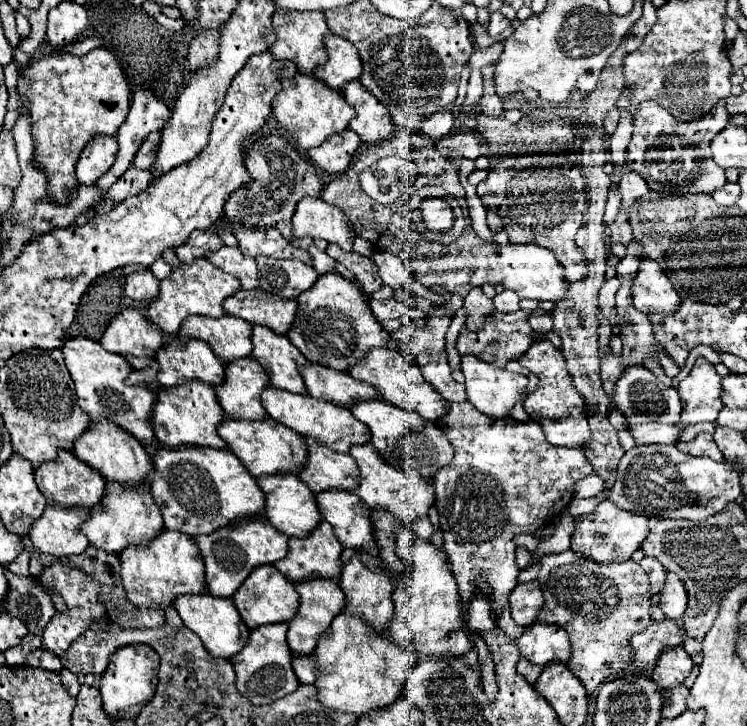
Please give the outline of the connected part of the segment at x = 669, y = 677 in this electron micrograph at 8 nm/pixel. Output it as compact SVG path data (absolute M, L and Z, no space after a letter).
M683 645L673 647L673 649L663 649L651 673L651 679L661 689L671 689L673 685L681 685L685 677L691 673L691 669L693 669L693 661L683 649Z

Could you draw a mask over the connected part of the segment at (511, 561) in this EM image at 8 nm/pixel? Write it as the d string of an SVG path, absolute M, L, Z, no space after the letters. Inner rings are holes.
M435 307L427 317L425 327L417 329L417 337L409 345L409 351L415 355L423 377L449 401L449 413L443 415L437 425L453 445L455 457L433 477L433 487L437 495L445 553L465 605L463 631L479 649L477 657L481 663L481 685L493 703L499 691L495 669L481 635L469 631L469 601L477 589L483 591L481 583L487 583L491 589L491 613L497 621L497 617L509 605L509 595L515 589L519 575L513 537L519 533L533 533L541 525L547 525L559 517L559 513L563 513L573 499L575 483L581 477L591 475L593 467L581 447L553 447L545 439L543 429L535 419L517 421L511 415L495 419L475 409L467 401L465 385L453 381L451 377L451 367L445 353L445 333L449 325L451 317L445 315L445 309Z

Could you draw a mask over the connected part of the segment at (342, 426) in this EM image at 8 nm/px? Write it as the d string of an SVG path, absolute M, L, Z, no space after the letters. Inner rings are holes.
M269 387L263 391L263 407L267 409L267 415L281 425L297 431L301 437L311 437L317 443L337 451L337 453L349 453L353 445L363 445L371 441L371 431L365 423L359 423L349 407L331 405L329 401L319 401L309 395L297 395L289 391L281 391L275 387Z

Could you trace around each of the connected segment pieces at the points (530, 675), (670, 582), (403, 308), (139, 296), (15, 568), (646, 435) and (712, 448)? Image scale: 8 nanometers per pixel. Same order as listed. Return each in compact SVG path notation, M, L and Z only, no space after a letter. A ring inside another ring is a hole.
M519 659L519 663L517 663L517 671L531 683L531 685L535 685L535 681L537 681L537 677L541 675L541 671L543 671L543 667L539 667L539 665L535 665L535 663L531 663L531 661L527 661L527 659Z
M667 573L665 587L659 593L659 607L669 619L681 619L687 609L687 591L683 581L675 577L675 573Z
M369 299L369 305L371 305L373 315L375 315L379 321L397 319L397 317L405 315L405 313L413 307L411 303L405 303L405 301L399 301L399 299L387 299L387 301L375 301L375 299Z
M151 271L131 273L125 283L125 295L137 303L151 301L159 293L159 281L151 275Z
M28 536L22 537L22 543L24 546L23 553L21 553L21 555L19 555L15 561L10 563L7 568L16 575L29 576L29 561L34 546Z
M647 423L647 425L635 425L635 427L631 427L631 435L637 439L637 445L675 443L683 431L685 431L683 423L675 423L675 425Z
M699 433L695 439L691 439L687 443L679 441L677 449L687 455L693 455L693 457L711 457L715 461L723 459L723 453L719 451L717 443L713 441L713 435L709 435L709 433Z

